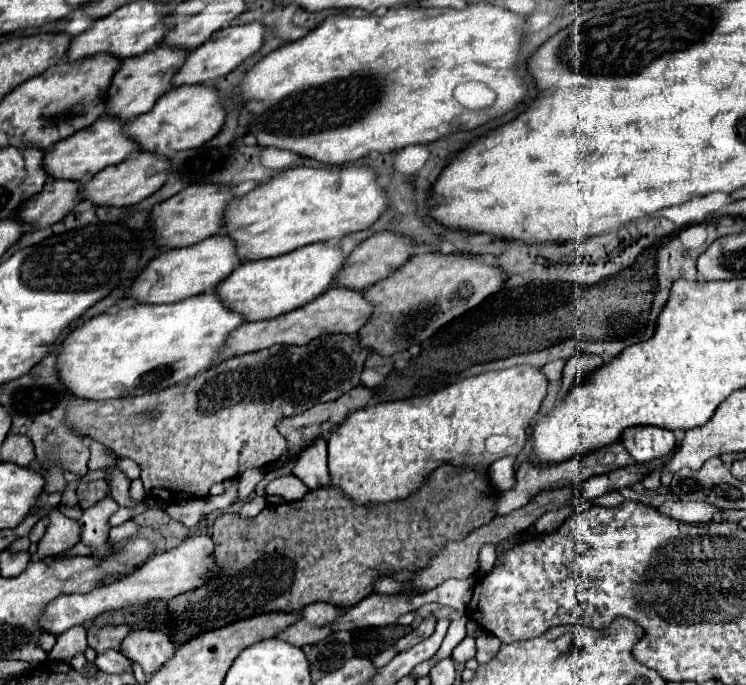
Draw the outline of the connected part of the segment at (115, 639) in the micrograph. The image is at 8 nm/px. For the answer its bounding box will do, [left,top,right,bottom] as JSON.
[88,625,128,653]

